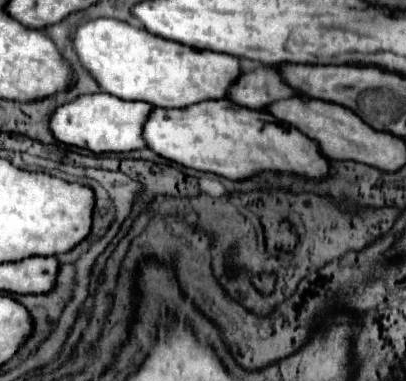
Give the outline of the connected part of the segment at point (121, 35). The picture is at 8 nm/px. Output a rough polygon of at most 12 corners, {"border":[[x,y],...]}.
{"border":[[125,21],[71,33],[105,93],[163,109],[225,99],[241,61]]}

